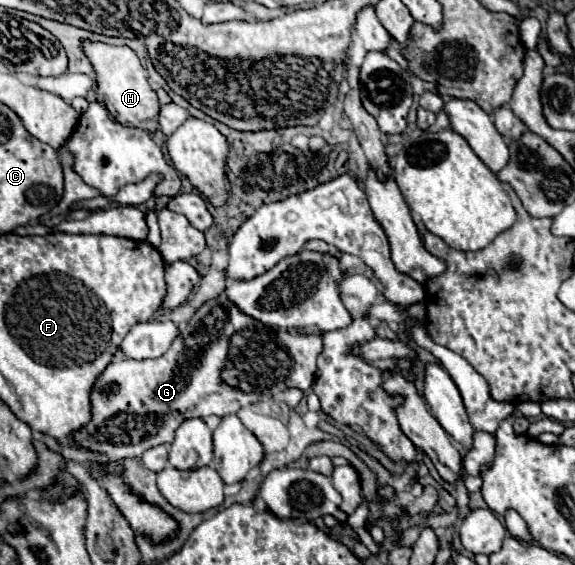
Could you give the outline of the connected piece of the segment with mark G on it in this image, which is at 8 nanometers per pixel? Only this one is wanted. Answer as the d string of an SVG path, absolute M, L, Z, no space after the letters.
M218 295L216 299L206 301L192 317L188 327L182 331L180 337L174 339L166 355L158 359L124 359L118 363L110 363L104 373L96 379L90 391L90 421L72 433L72 443L80 451L100 453L106 457L102 463L106 467L106 475L100 479L102 487L108 491L112 501L118 505L122 515L130 521L132 529L152 543L164 543L178 531L178 521L162 511L158 505L144 501L140 495L132 493L132 489L122 481L124 461L130 457L138 457L150 447L172 443L174 431L178 423L186 417L208 417L218 415L226 417L238 413L238 409L258 403L262 397L282 393L286 387L296 387L300 391L310 389L316 379L316 357L322 353L322 339L318 335L294 335L292 339L280 339L278 333L270 327L262 327L262 323L254 323L248 315L242 315L238 307L234 307L226 295Z

